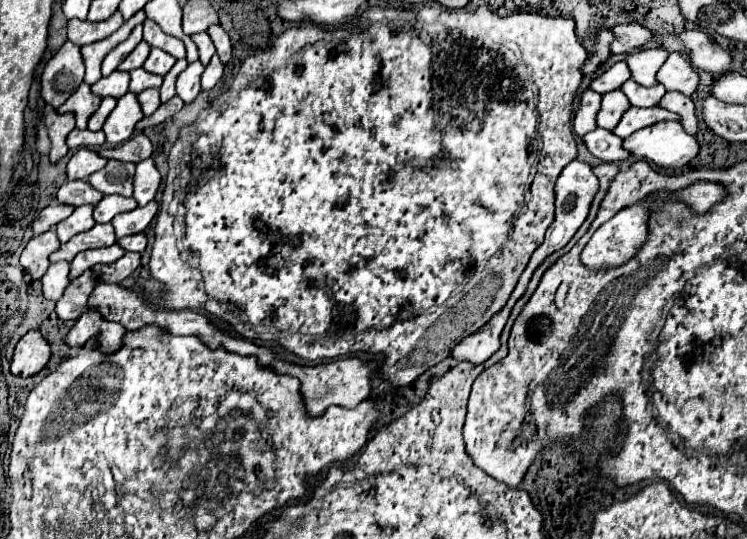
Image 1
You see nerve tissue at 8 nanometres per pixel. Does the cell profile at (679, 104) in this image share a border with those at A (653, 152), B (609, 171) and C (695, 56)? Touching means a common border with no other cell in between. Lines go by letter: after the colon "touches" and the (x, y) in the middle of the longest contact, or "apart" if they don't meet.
A: touches (685, 129)
B: apart
C: apart

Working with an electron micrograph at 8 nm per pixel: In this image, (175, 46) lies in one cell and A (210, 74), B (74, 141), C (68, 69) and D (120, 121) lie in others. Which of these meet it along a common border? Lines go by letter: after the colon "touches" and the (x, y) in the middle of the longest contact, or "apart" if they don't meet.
A: apart
B: apart
C: apart
D: apart

